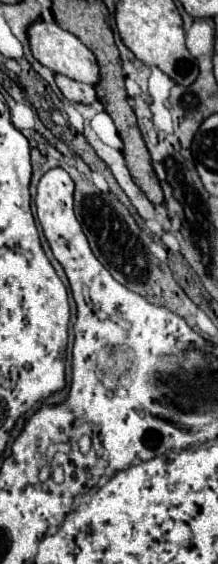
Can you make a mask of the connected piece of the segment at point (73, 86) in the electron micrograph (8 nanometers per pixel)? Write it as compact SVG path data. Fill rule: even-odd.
M56 75L56 85L62 91L62 95L74 103L82 103L82 105L90 105L96 101L96 89L94 85L88 83L80 83L74 79L68 79L64 75Z

